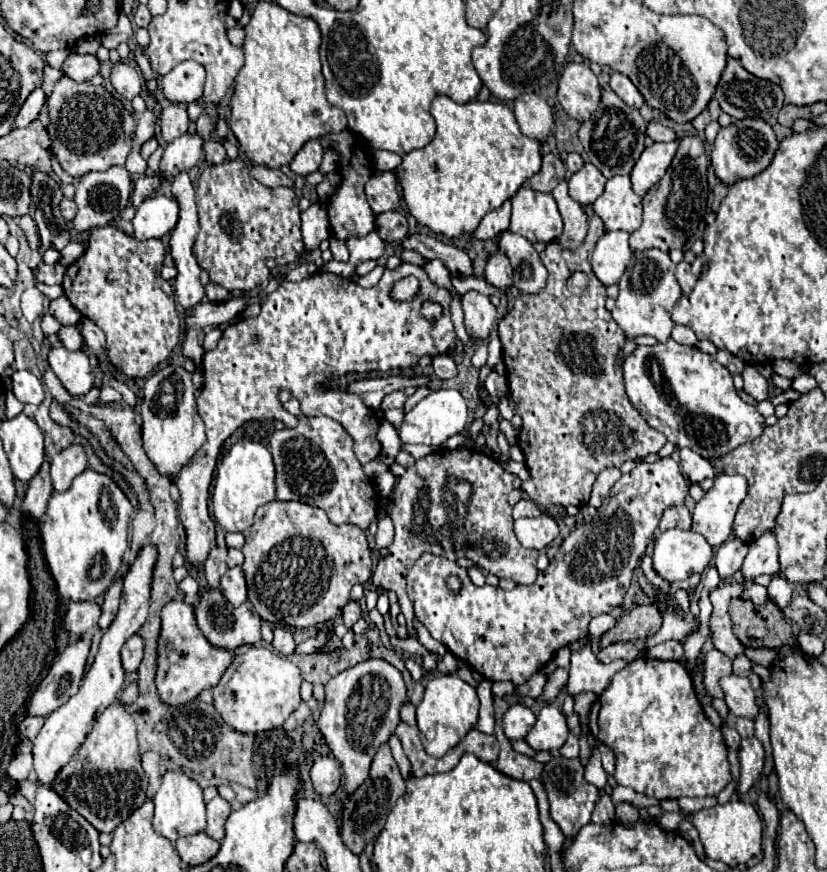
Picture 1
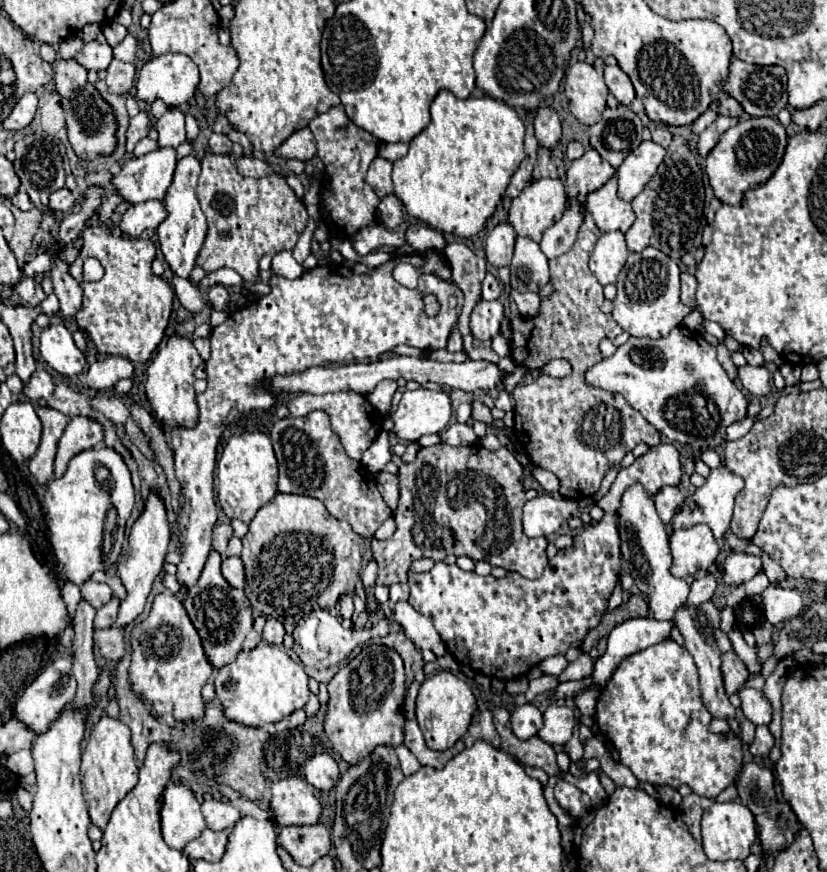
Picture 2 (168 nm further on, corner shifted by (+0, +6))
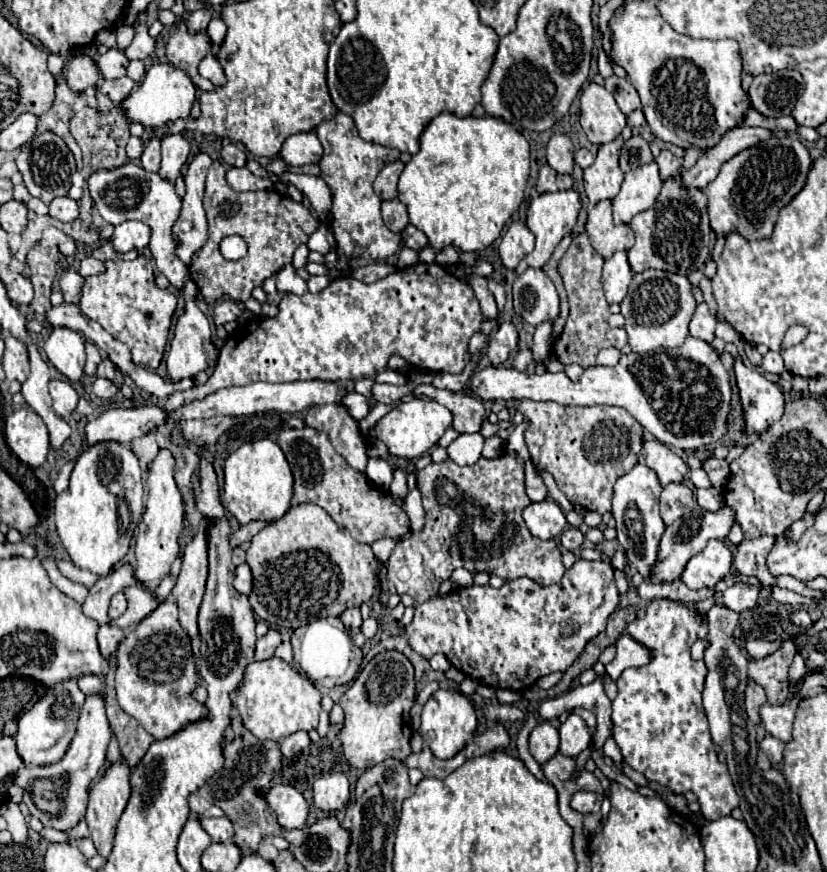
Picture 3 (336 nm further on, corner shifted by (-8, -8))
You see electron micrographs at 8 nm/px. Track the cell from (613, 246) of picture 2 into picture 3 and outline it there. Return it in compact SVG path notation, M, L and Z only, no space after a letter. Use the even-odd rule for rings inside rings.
M616 252L604 262L604 272L602 272L602 284L604 284L604 294L608 304L620 304L628 292L628 286L632 282L632 268L628 264L626 252Z

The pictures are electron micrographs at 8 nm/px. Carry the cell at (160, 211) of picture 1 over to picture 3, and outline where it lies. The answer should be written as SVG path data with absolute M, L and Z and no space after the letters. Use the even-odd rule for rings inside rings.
M138 220L122 222L114 230L114 248L116 252L128 252L128 250L144 250L150 242L150 226Z

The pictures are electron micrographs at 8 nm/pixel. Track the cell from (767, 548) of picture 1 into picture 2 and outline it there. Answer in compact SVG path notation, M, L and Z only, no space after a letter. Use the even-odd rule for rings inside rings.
M730 554L722 564L722 584L738 586L756 576L762 560L752 554Z

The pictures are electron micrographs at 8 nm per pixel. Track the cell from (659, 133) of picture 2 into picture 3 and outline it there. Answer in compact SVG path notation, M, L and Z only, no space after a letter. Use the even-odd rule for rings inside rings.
M662 150L660 156L656 158L656 164L658 164L658 168L660 168L660 176L662 176L662 180L666 180L666 178L678 174L680 168L682 168L682 160L676 158L670 150Z

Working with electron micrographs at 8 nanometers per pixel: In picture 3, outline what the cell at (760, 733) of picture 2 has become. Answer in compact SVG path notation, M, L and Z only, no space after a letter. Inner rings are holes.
M766 736L762 742L760 742L760 748L762 752L768 756L770 764L772 766L778 766L782 762L782 754L784 754L784 748L786 748L786 742L778 740L778 738L772 738L772 736Z

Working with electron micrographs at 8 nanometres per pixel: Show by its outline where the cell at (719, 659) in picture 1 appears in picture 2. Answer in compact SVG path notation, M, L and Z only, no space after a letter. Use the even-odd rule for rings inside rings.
M734 652L722 654L722 674L724 674L724 686L728 696L738 692L744 686L744 682L750 678L746 664Z

